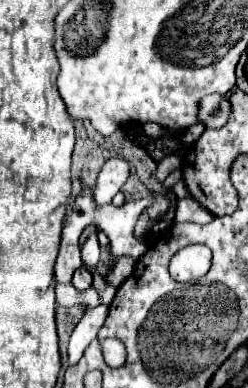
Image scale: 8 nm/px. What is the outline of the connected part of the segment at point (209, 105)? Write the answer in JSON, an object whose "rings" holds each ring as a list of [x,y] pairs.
{"rings":[[[209,95],[201,99],[199,121],[207,127],[223,127],[229,117],[229,97],[227,95]]]}

